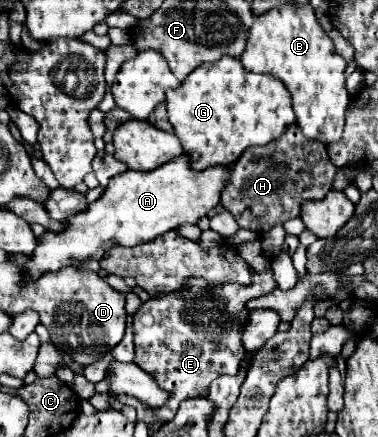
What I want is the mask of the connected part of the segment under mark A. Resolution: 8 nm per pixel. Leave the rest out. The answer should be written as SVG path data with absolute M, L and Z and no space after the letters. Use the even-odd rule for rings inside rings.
M184 154L158 170L126 170L110 180L102 198L90 204L86 212L70 218L64 232L46 232L38 240L32 260L24 264L26 272L30 278L38 278L42 272L56 272L62 266L70 266L74 260L100 260L112 244L136 246L150 242L168 230L176 230L182 224L196 224L220 204L222 184L226 184L226 180L230 180L228 168L206 168L206 172L194 172Z

